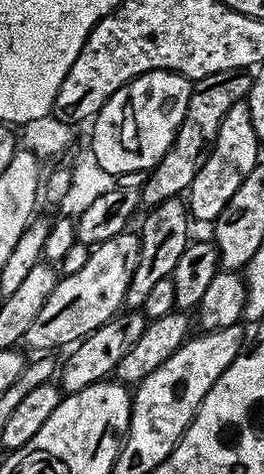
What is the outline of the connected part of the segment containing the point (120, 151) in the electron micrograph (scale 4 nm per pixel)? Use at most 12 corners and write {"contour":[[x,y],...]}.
{"contour":[[153,70],[92,119],[112,175],[151,171],[185,118],[191,79]]}

